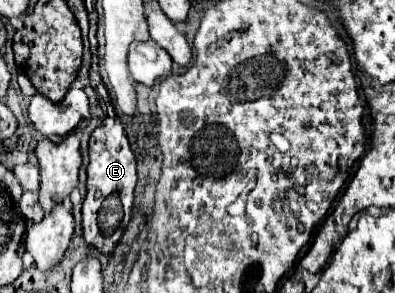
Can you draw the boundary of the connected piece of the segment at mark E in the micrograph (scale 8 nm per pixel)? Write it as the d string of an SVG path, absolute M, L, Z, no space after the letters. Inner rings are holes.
M106 116L92 132L90 136L90 164L88 164L88 180L86 180L86 188L88 194L84 198L82 204L82 230L84 230L84 238L88 244L96 246L98 250L102 250L104 254L110 254L122 234L122 228L126 226L130 214L132 214L132 200L134 200L134 186L136 186L136 158L134 152L128 146L128 138L124 132L124 126L120 122L118 116ZM118 192L122 198L122 206L124 206L124 220L122 220L122 228L118 228L114 234L104 236L98 230L98 222L96 222L96 214L98 208L102 204L102 198L106 198L108 194Z

